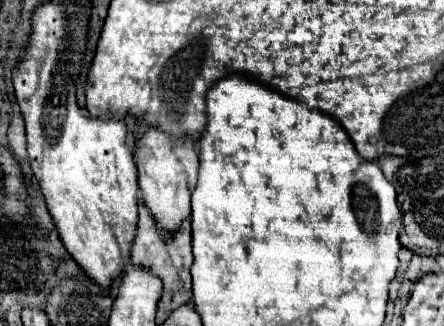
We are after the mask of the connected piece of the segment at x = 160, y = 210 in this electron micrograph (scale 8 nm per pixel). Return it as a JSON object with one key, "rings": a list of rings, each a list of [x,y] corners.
{"rings":[[[151,127],[135,145],[135,163],[139,171],[139,187],[143,191],[143,203],[157,219],[157,231],[161,235],[173,235],[177,227],[191,215],[191,193],[197,185],[197,151],[189,139],[175,141],[163,131]]]}

